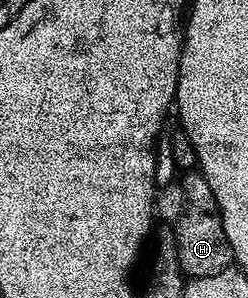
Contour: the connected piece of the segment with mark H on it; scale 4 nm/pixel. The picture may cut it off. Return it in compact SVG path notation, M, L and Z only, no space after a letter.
M190 169L183 175L186 176L182 179L182 195L186 198L186 204L178 215L178 224L173 224L172 227L183 276L199 279L229 271L232 267L232 256L228 237L224 233L222 214L216 205L216 197L212 197L212 189L208 189L208 181L201 171Z

